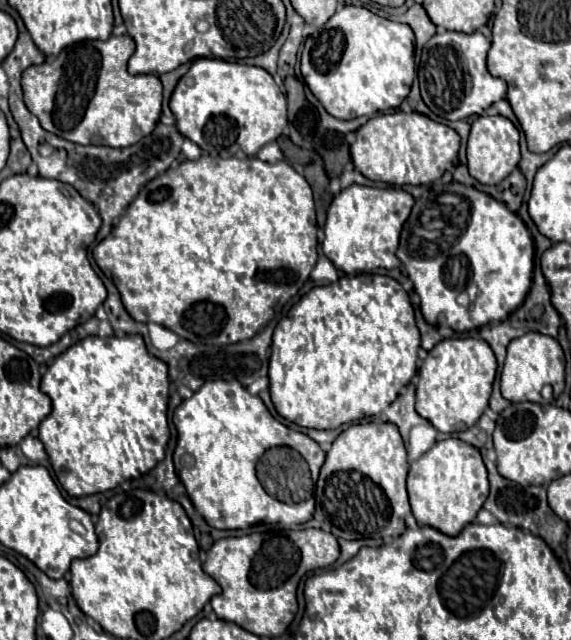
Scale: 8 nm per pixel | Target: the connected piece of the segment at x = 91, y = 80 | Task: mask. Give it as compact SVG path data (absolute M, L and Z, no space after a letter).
M129 35L107 41L83 41L63 49L51 63L33 65L23 73L21 85L25 93L27 109L39 119L41 127L67 141L79 145L107 145L107 147L129 147L155 129L161 115L161 81L157 75L129 75L127 61L135 51L135 43Z

